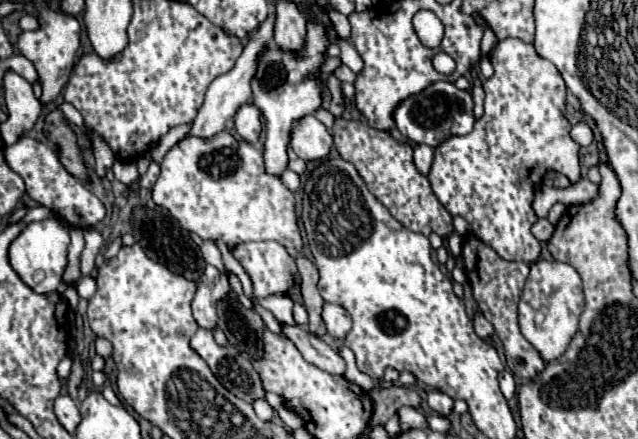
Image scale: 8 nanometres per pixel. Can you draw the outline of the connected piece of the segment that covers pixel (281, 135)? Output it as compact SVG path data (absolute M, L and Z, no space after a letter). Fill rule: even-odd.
M308 23L308 35L306 35L306 47L302 53L284 53L276 45L270 45L262 55L258 63L258 73L252 79L252 97L254 105L260 109L260 113L266 119L266 149L264 149L264 161L266 169L272 175L280 175L288 167L288 153L286 145L290 141L290 129L292 121L312 115L320 103L320 83L318 83L318 67L326 59L326 47L328 47L328 33L324 25ZM308 73L314 73L314 79L306 79Z

